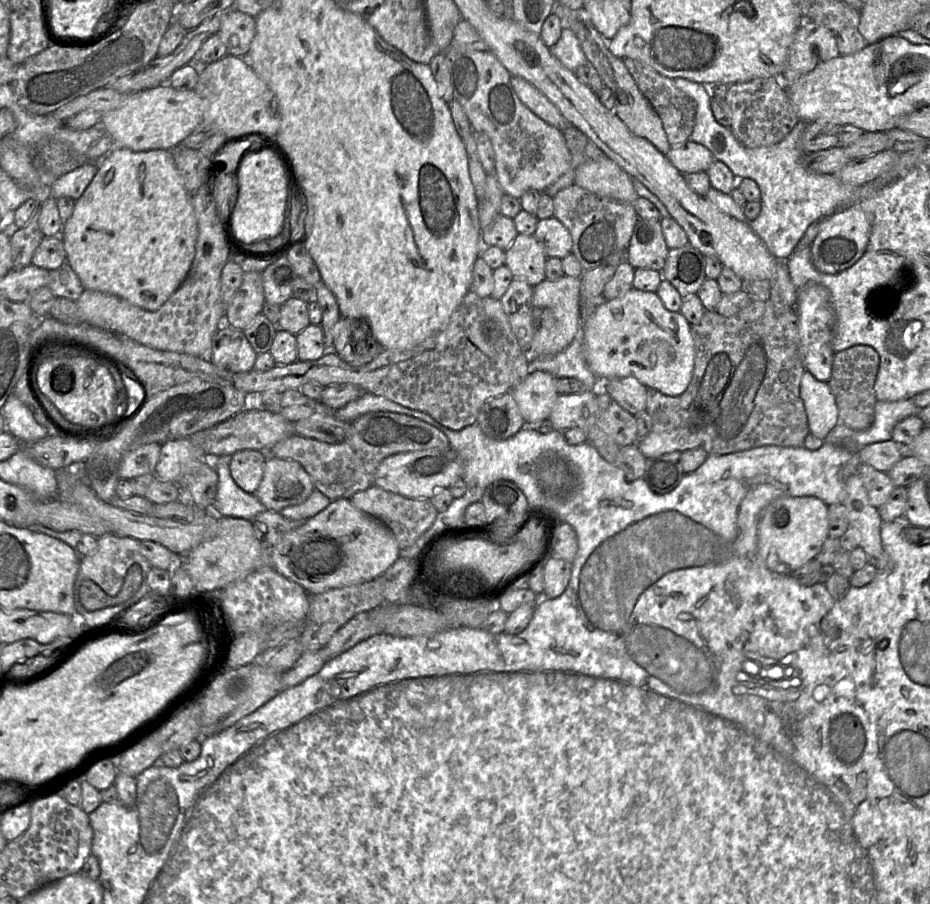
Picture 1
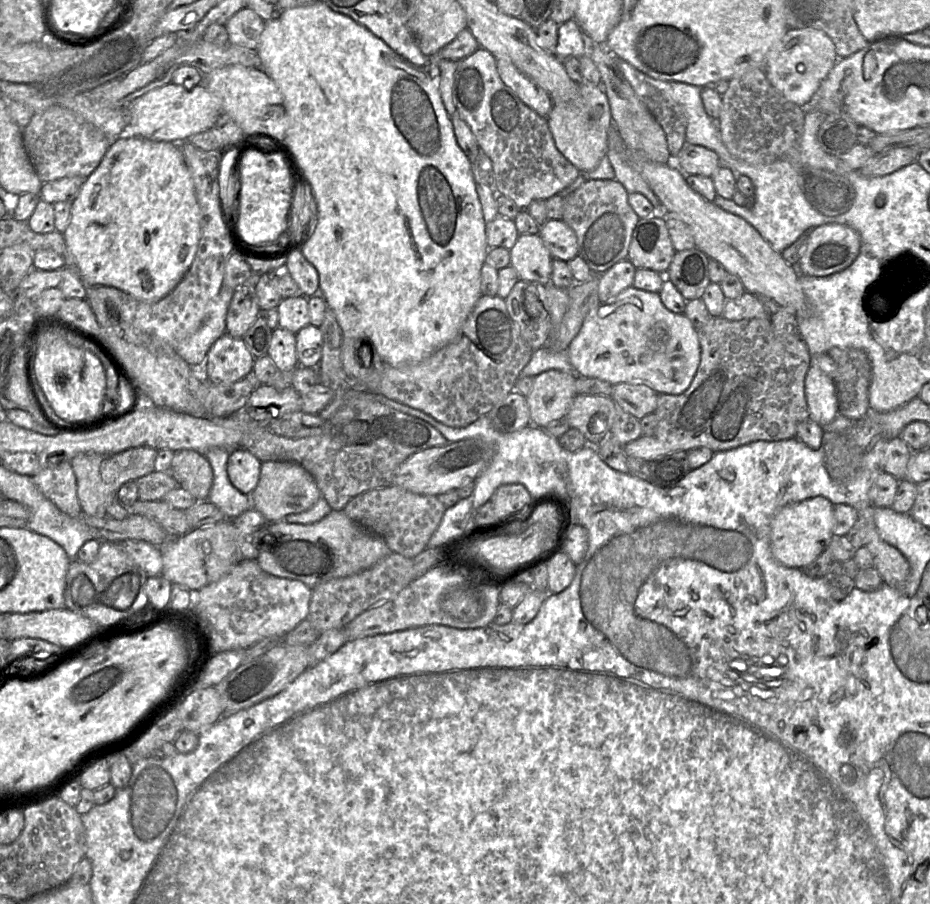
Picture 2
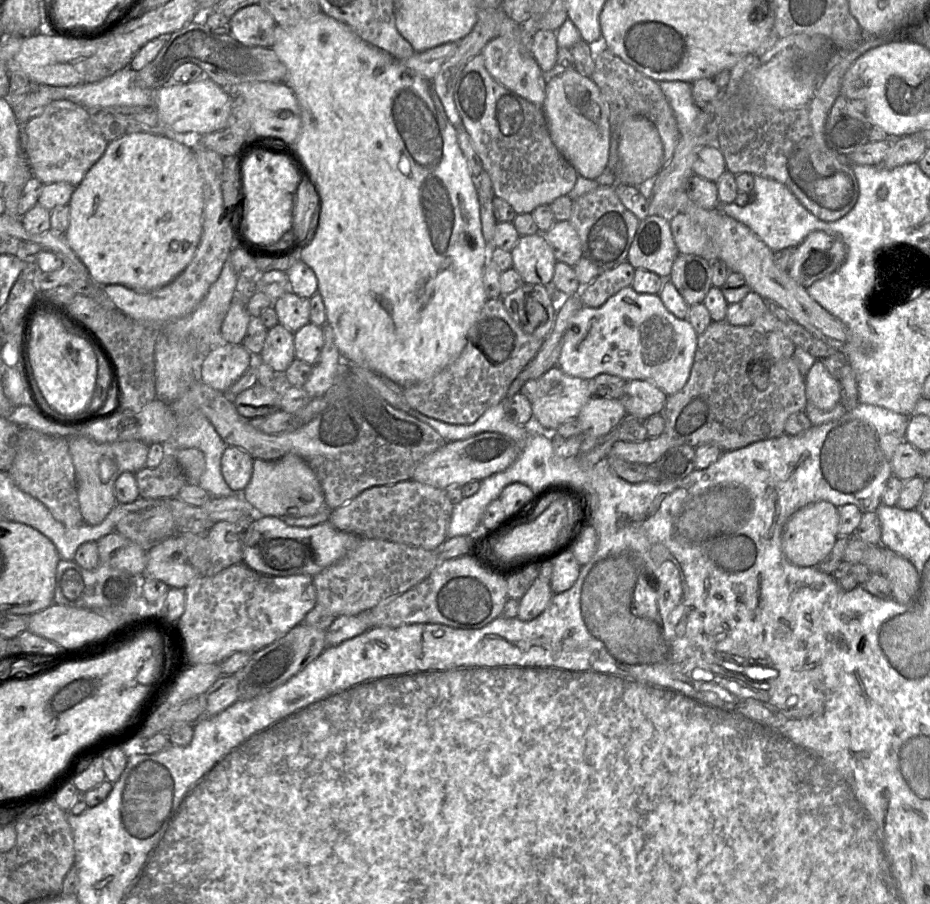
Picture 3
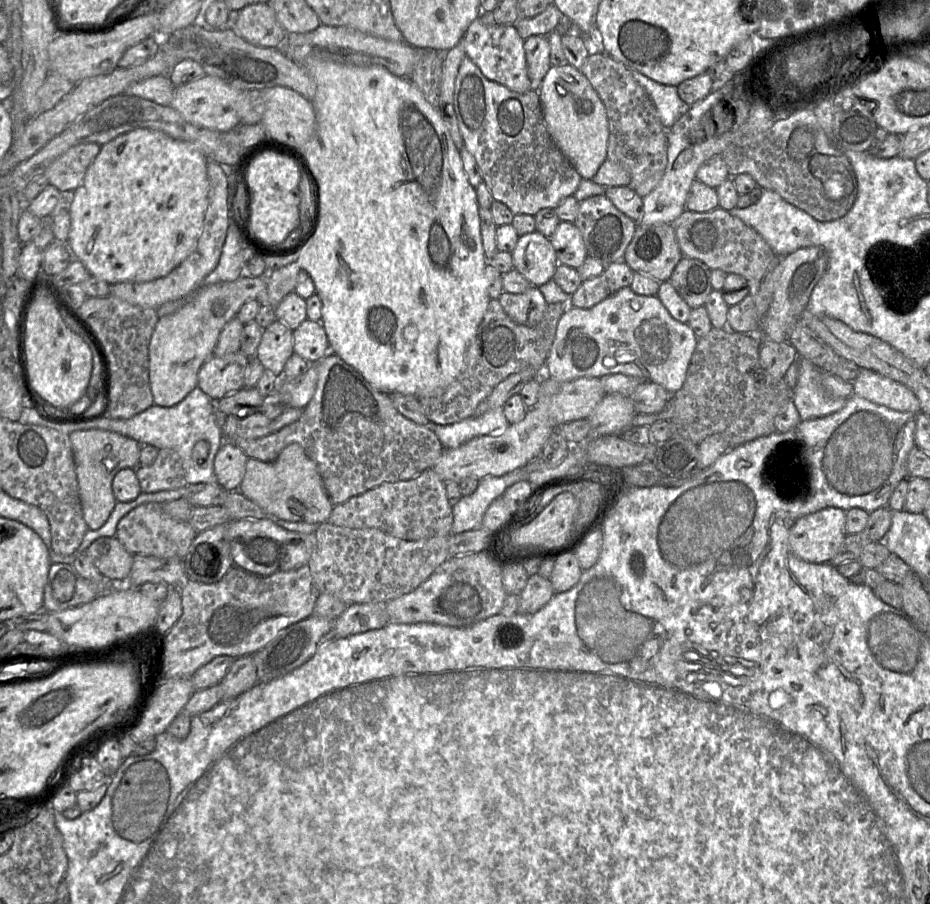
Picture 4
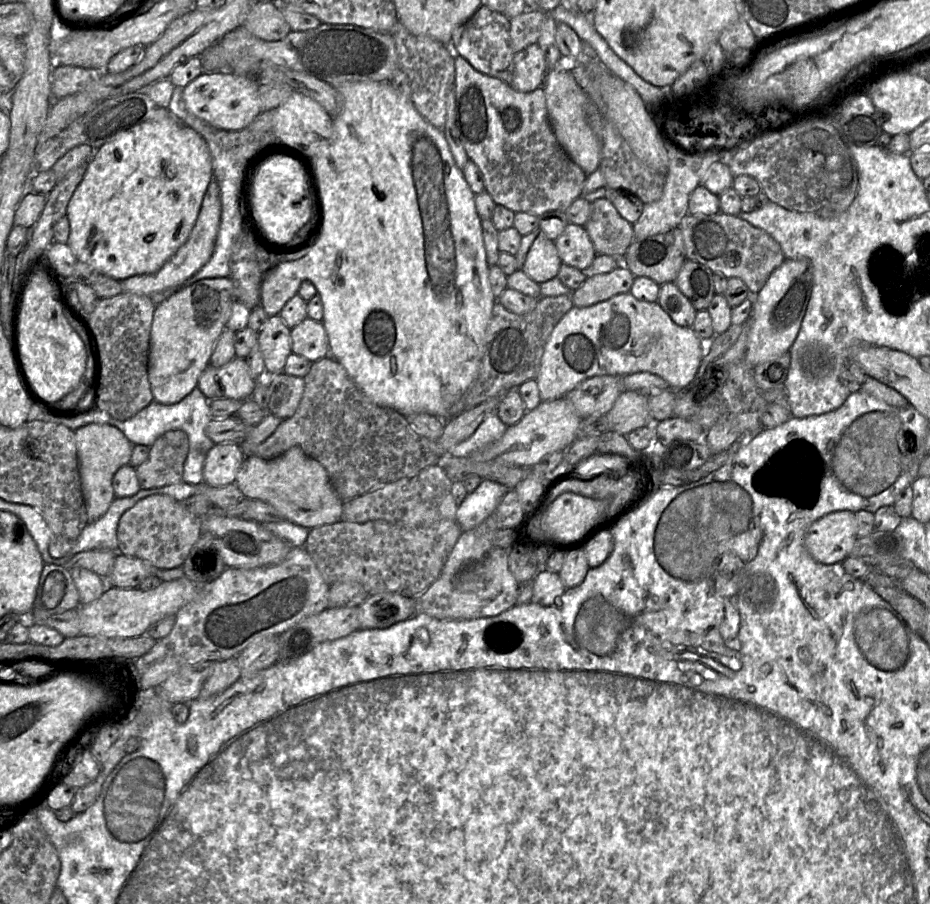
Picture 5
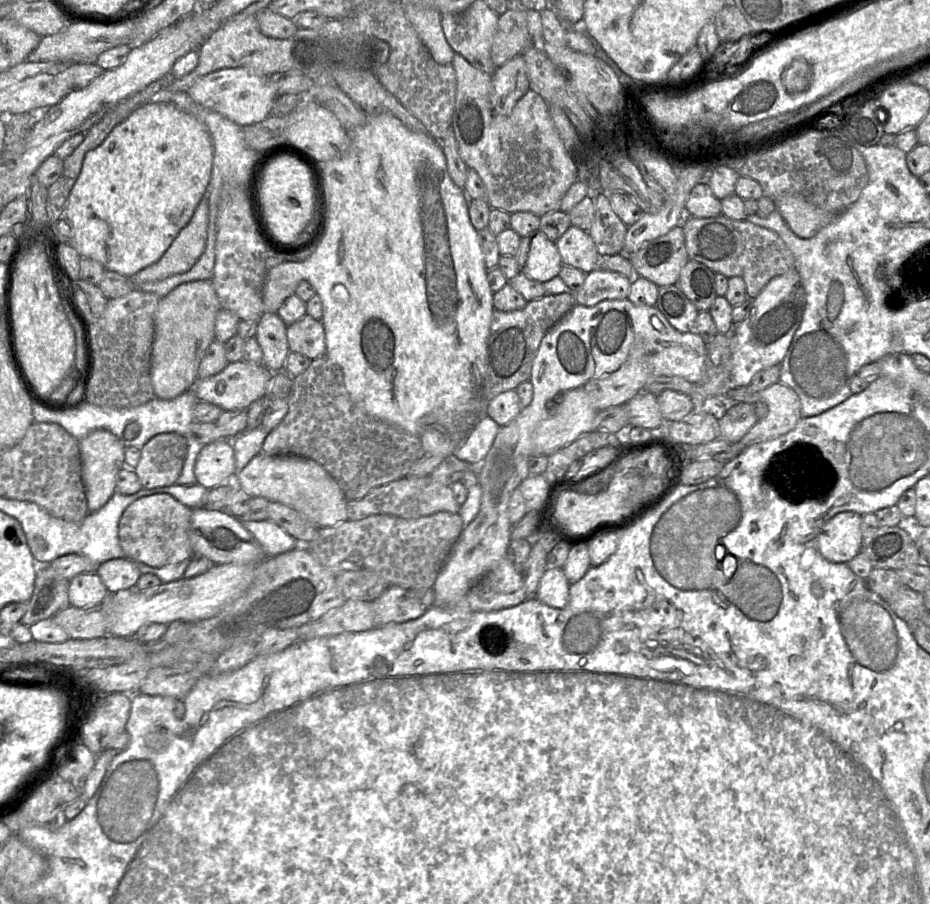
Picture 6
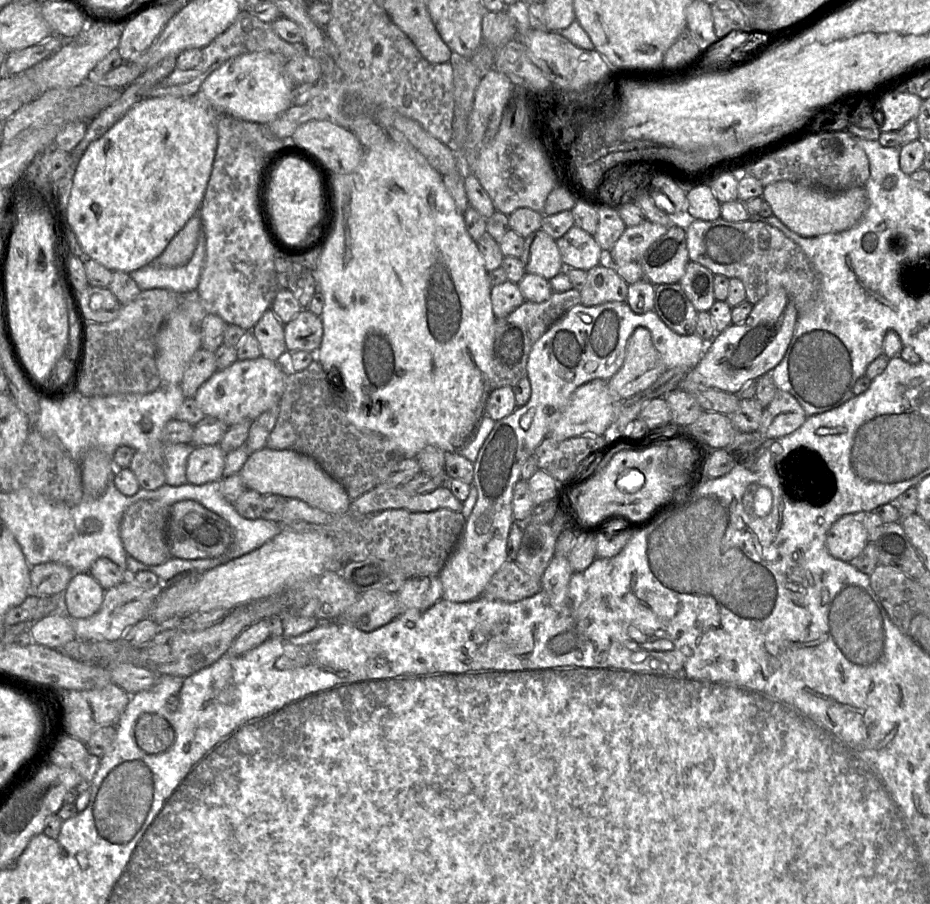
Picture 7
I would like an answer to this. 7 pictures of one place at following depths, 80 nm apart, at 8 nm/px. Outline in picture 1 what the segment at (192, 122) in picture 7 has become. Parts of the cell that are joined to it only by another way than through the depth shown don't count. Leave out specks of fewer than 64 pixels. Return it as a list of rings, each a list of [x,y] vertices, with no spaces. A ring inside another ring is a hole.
[[[113,148],[98,163],[93,180],[75,201],[73,213],[64,223],[60,236],[66,263],[86,290],[120,297],[147,311],[158,310],[186,279],[198,237],[194,208],[171,150]]]

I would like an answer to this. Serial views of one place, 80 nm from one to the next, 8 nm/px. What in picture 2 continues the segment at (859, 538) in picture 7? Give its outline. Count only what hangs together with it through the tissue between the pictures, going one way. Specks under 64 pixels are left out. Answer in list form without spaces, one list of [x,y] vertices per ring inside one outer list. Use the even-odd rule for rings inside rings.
[[[816,496],[779,508],[769,525],[769,546],[774,559],[788,568],[803,568],[818,558],[833,537],[833,506],[827,498]]]

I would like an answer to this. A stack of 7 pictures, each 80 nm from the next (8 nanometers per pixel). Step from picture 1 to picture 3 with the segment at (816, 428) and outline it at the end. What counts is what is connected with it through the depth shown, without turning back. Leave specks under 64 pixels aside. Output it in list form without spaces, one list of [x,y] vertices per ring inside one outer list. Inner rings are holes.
[[[821,360],[815,361],[806,374],[806,396],[809,403],[821,410],[830,410],[841,402],[840,383]]]

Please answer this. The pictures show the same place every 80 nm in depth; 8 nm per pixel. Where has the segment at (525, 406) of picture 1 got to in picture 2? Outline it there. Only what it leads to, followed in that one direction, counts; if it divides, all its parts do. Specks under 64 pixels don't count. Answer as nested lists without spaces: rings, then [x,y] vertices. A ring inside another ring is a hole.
[[[548,370],[534,377],[530,393],[526,396],[530,408],[531,425],[545,428],[549,423],[564,419],[574,401],[576,392],[576,379],[578,375],[572,375],[558,370]]]

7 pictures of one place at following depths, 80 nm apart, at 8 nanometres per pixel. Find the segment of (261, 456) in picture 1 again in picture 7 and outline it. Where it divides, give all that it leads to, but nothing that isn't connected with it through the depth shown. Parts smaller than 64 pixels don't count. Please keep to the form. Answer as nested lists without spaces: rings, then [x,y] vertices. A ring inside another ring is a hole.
[[[219,444],[197,446],[187,460],[187,481],[202,485],[224,477],[226,453]]]

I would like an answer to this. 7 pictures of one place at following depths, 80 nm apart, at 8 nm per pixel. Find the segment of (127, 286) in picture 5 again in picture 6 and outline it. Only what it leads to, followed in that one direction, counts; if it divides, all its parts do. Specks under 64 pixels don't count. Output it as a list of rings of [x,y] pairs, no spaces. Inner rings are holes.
[[[206,195],[197,205],[189,223],[179,232],[163,256],[131,277],[134,287],[190,270],[205,251],[208,215]]]

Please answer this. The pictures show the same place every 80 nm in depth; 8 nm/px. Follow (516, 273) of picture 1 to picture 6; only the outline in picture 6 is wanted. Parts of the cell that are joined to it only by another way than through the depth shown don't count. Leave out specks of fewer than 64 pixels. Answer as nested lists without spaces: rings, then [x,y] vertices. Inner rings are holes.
[[[539,229],[521,238],[515,258],[521,273],[541,283],[556,277],[563,265],[555,241]]]

